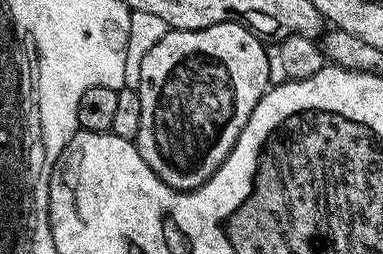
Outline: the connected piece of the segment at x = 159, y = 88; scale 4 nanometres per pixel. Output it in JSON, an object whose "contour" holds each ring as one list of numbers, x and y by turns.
{"contour":[[233,21,205,29,174,29,165,34,161,41,149,47,148,54,140,61,138,92,142,99,142,124,138,126,136,150,162,183,171,189,187,191,204,185,218,171,254,107,268,92,266,45,251,29]]}

